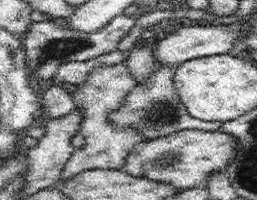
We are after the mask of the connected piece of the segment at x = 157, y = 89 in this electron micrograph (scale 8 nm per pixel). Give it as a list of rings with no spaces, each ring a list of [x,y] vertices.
[[[158,64],[157,71],[147,79],[147,83],[137,85],[133,91],[127,94],[120,109],[109,116],[110,121],[116,123],[119,127],[136,129],[145,141],[171,135],[171,133],[182,129],[219,130],[222,127],[221,121],[203,121],[189,115],[189,112],[185,109],[185,104],[179,99],[179,94],[174,87],[175,71],[175,67]]]

